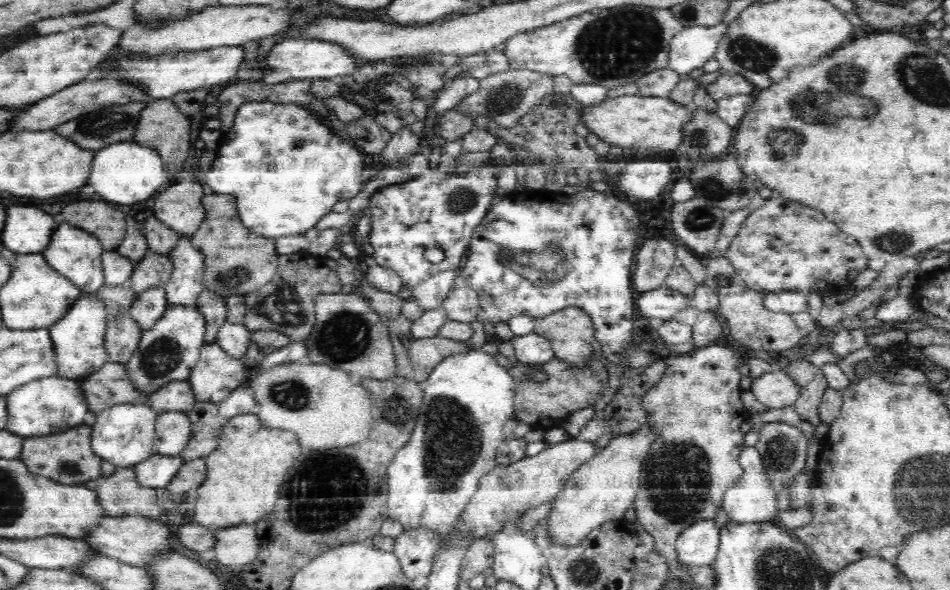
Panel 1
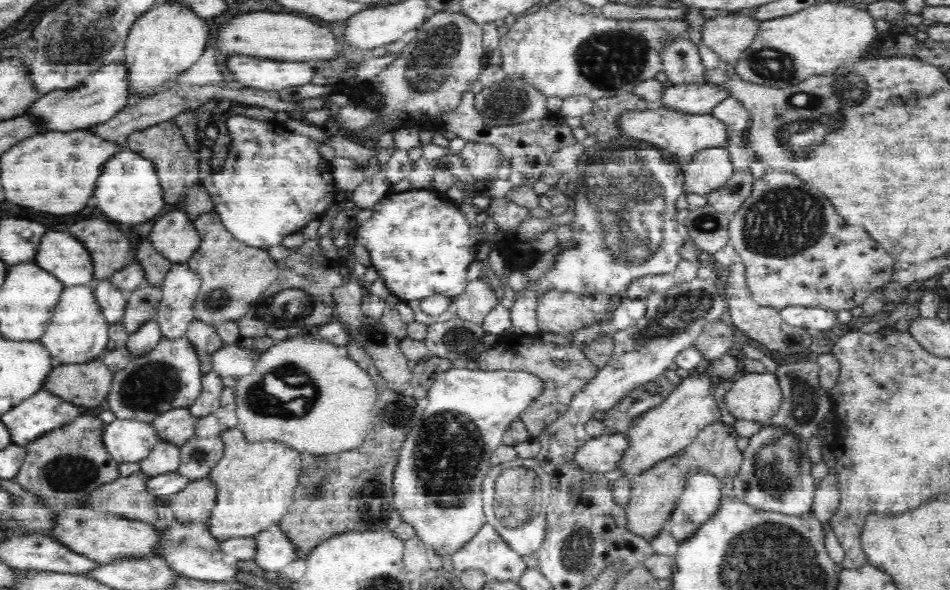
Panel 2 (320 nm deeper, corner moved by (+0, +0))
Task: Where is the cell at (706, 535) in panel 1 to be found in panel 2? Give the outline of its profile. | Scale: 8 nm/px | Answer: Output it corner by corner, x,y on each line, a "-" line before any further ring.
696,471
686,477
684,494
665,531
679,542
692,539
721,510
725,500
722,487
721,479
710,473

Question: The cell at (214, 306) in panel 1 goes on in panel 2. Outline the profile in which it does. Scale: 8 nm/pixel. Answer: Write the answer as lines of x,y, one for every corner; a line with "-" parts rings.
194,320
185,336
192,341
192,345
201,359
201,374
208,374
208,372
212,371
212,355
219,348
225,346
221,336
218,336
215,326
208,325
202,320

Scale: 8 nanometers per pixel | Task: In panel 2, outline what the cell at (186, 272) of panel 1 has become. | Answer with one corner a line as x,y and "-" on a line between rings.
174,263
167,272
162,289
162,300
155,319
163,337
184,337
195,320
193,304
201,287
201,276
186,263

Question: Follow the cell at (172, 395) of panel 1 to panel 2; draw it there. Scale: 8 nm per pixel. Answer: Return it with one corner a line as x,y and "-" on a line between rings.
174,408
158,415
152,423
159,440
182,447
194,436
196,422
189,408

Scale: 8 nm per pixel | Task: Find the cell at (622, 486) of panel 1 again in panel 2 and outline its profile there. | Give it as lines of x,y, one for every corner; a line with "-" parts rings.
692,372
688,377
682,378
681,383
662,401
662,404
636,417
630,428
627,429
627,448
623,450
622,457
619,458
618,465
616,465
618,470
640,475
644,470
648,471
649,468
652,468
656,462
674,456
682,448
685,449
698,436
698,433
706,428
706,425
721,421
722,412
714,397
714,390
711,390
710,386
707,376

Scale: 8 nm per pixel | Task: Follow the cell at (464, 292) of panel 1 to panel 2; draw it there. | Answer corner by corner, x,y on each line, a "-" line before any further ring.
483,278
470,281
464,292
452,300
456,305
457,316
478,324
500,304
500,292

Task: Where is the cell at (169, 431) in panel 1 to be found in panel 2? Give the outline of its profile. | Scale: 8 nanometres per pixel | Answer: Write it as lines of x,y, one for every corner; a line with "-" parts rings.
159,440
153,451
138,464
140,464
142,472
152,477
159,473
177,472
180,462
180,446

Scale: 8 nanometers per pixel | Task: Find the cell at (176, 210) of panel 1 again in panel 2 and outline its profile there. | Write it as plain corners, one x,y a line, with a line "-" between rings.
176,210
154,224
148,239
154,248
174,263
186,263
200,244
197,228
186,212

